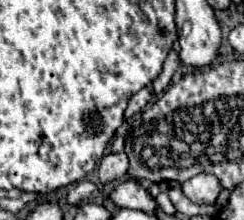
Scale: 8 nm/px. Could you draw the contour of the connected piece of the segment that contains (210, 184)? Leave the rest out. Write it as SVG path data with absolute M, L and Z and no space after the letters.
M197 174L191 180L183 182L181 190L195 204L215 204L221 192L221 184L217 178L213 178L213 174Z

